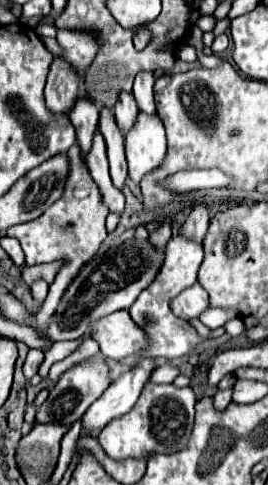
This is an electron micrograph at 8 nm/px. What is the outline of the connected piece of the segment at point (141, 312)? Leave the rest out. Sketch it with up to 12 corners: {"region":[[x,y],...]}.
{"region":[[169,239],[161,273],[129,307],[149,345],[121,359],[177,359],[201,337],[169,301],[197,281],[203,247]]}

